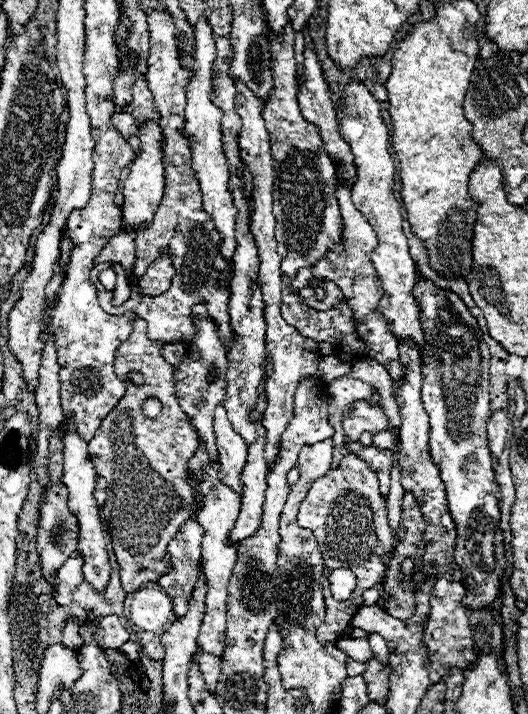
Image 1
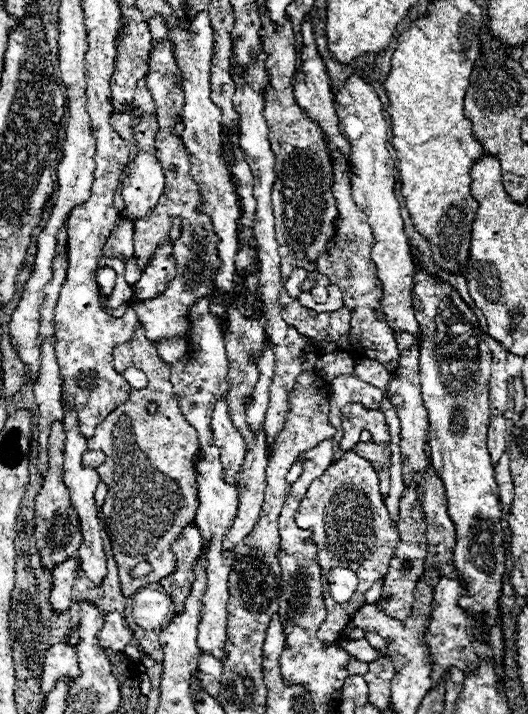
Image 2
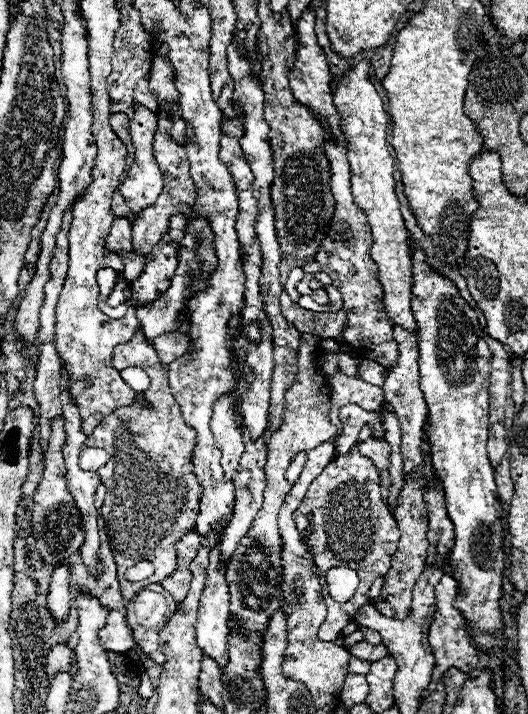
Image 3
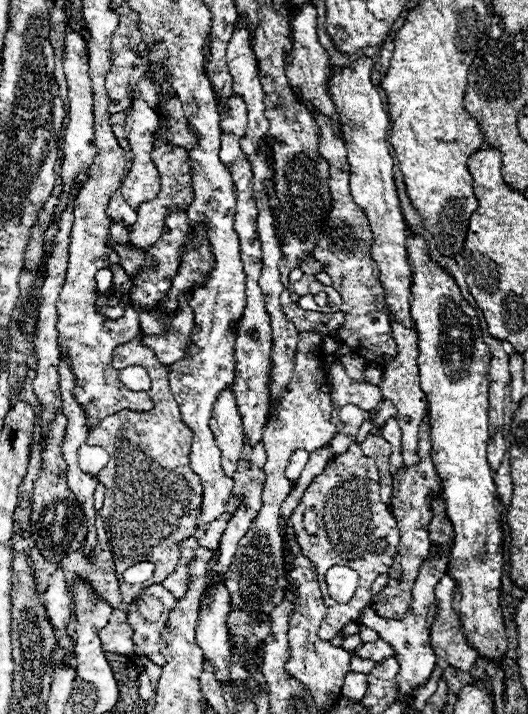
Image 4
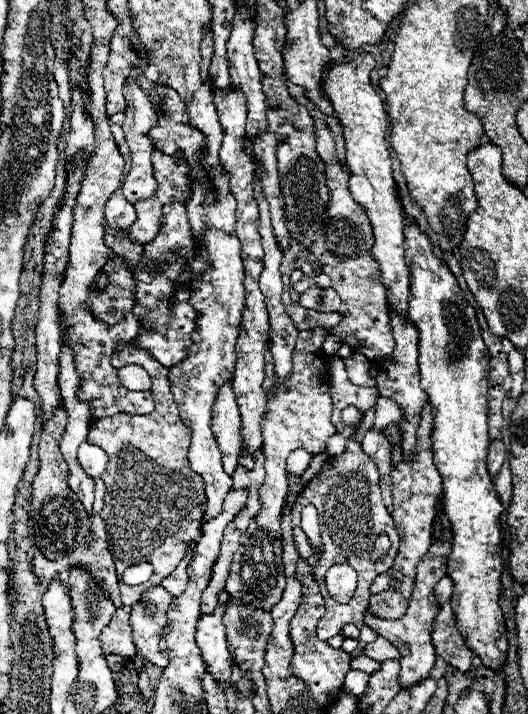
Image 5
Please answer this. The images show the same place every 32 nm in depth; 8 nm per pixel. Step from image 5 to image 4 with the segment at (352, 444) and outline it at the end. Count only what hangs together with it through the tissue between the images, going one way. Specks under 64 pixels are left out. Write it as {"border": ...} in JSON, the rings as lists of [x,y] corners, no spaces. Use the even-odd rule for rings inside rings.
{"border":[[[352,442],[348,446],[348,452],[340,454],[340,456],[334,456],[326,464],[322,474],[318,474],[310,482],[310,486],[304,492],[304,496],[300,498],[300,504],[292,512],[292,526],[294,526],[296,534],[298,534],[298,528],[302,528],[302,514],[304,514],[304,510],[308,506],[312,506],[316,510],[318,540],[310,540],[310,536],[296,536],[296,540],[298,540],[300,546],[310,546],[310,558],[308,560],[316,568],[316,578],[320,582],[322,592],[326,590],[324,574],[334,564],[346,564],[346,566],[354,568],[358,572],[358,576],[360,576],[356,594],[352,596],[352,600],[348,604],[334,602],[328,592],[322,594],[328,612],[326,612],[324,620],[320,622],[318,638],[320,640],[332,640],[334,636],[340,634],[340,630],[348,622],[354,622],[360,628],[362,644],[376,642],[376,638],[380,638],[380,636],[374,630],[370,630],[366,626],[360,626],[360,614],[362,614],[362,610],[368,606],[368,602],[372,598],[372,594],[370,594],[372,582],[376,580],[376,576],[388,572],[390,566],[392,566],[392,558],[398,552],[400,532],[396,528],[396,520],[392,518],[388,506],[380,500],[380,476],[378,476],[378,468],[376,468],[372,458],[362,454],[358,442]],[[380,538],[388,540],[388,548],[382,554],[376,552],[376,542]]]}

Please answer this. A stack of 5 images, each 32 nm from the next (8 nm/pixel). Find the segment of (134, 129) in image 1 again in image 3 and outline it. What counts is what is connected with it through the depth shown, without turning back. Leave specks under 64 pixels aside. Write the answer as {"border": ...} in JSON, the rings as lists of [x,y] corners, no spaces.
{"border":[[[112,114],[110,116],[110,126],[112,126],[112,130],[116,132],[116,136],[126,144],[126,148],[132,148],[132,144],[130,144],[130,136],[128,136],[128,132],[126,132],[126,126],[128,126],[128,116],[126,114]]]}

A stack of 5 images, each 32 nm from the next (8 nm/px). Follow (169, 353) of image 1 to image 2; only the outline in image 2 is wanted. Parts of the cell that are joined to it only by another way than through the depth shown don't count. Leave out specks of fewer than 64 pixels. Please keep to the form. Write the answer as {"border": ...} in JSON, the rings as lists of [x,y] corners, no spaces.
{"border":[[[172,336],[172,338],[160,338],[156,340],[156,348],[158,348],[158,356],[166,362],[172,364],[178,358],[184,356],[184,352],[188,350],[188,338],[184,336]]]}

